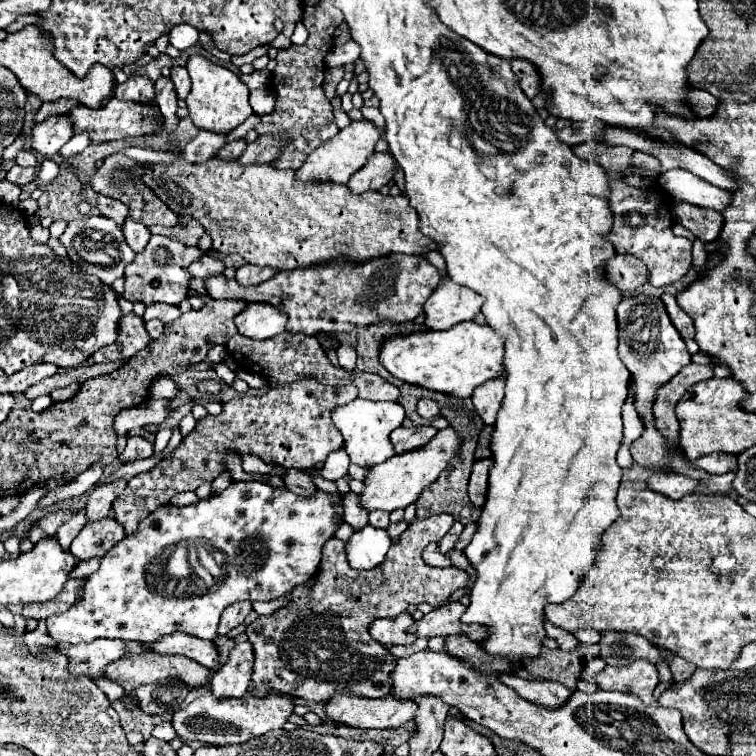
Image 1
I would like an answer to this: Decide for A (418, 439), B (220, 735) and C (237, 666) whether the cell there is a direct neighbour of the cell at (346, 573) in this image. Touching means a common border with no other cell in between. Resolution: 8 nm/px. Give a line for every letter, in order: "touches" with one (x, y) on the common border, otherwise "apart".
A: apart
B: touches (270, 694)
C: touches (251, 666)

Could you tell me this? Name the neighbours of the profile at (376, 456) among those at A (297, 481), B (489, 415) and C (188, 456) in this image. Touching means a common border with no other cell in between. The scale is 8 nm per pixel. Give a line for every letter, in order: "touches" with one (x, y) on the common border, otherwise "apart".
A: apart
B: apart
C: touches (334, 423)

